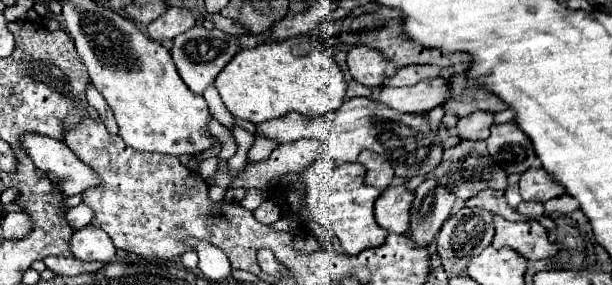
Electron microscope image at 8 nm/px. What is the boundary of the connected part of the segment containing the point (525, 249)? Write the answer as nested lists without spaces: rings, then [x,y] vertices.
[[[494,216],[494,220],[496,220],[496,236],[492,242],[494,248],[512,248],[528,260],[552,258],[560,252],[560,246],[548,240],[548,230],[536,220],[508,222],[500,216]]]

